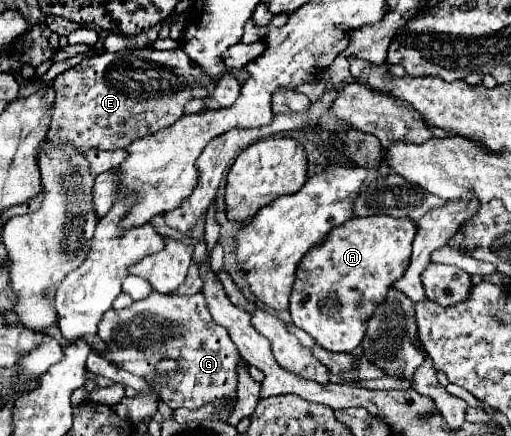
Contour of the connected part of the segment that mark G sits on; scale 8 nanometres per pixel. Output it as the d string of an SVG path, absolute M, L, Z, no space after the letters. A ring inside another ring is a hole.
M152 291L146 299L134 301L126 309L110 309L98 325L98 335L108 345L108 355L104 357L152 383L170 409L200 409L210 403L222 413L232 413L242 357L226 329L214 323L202 293L160 295ZM164 359L174 359L178 369L158 375L156 365Z

